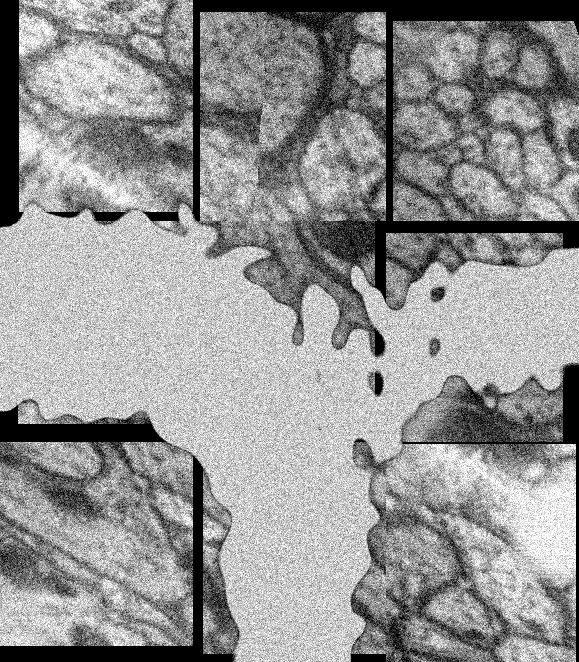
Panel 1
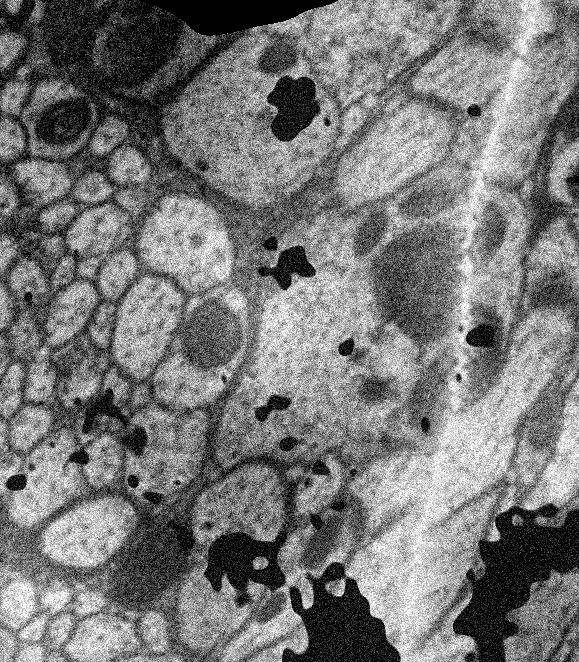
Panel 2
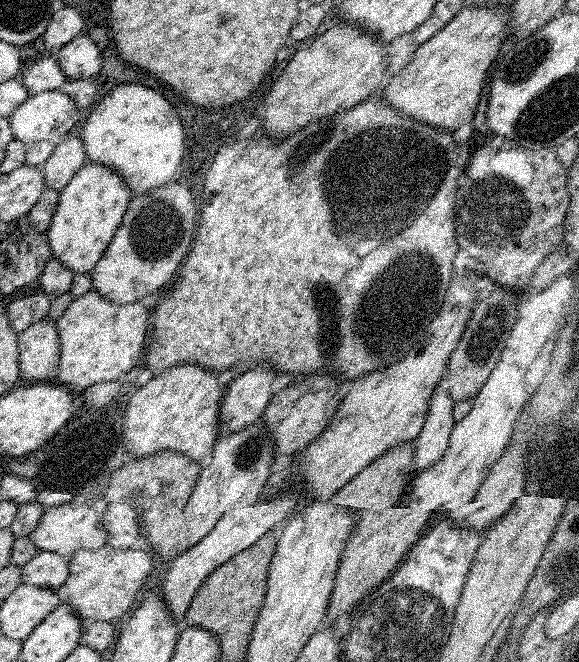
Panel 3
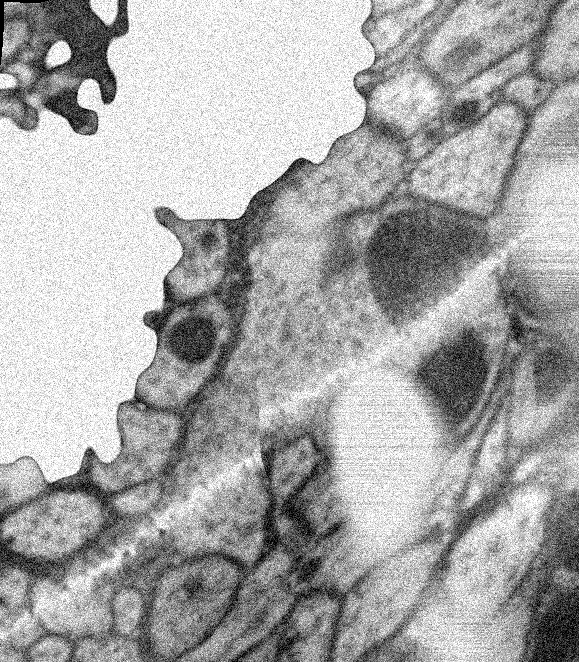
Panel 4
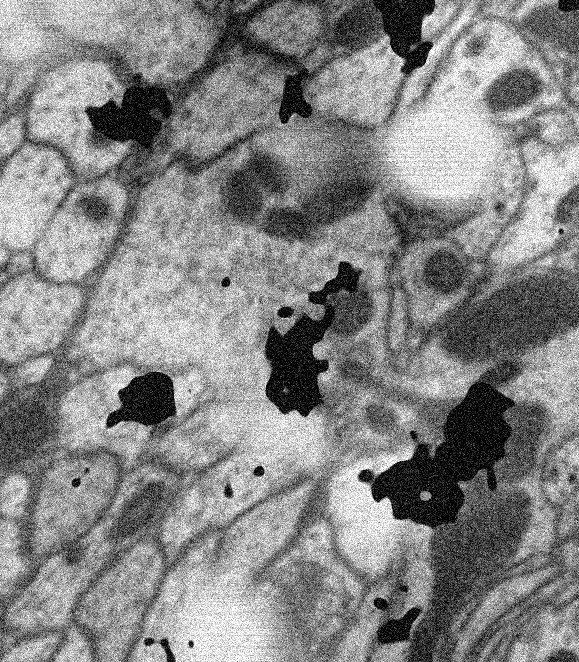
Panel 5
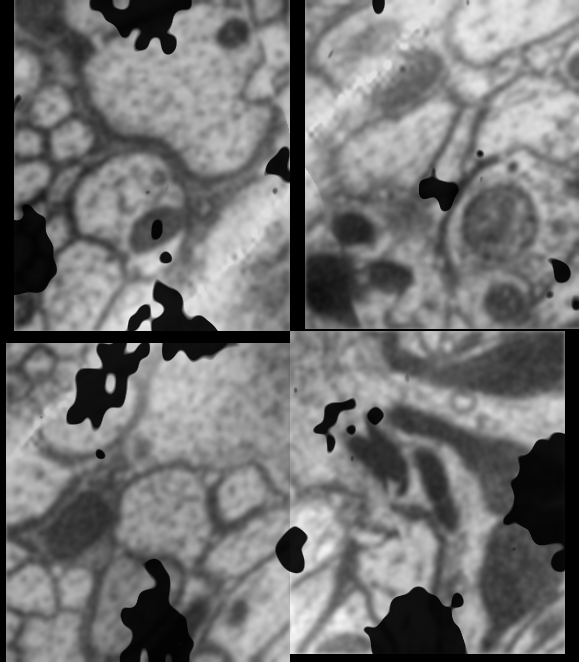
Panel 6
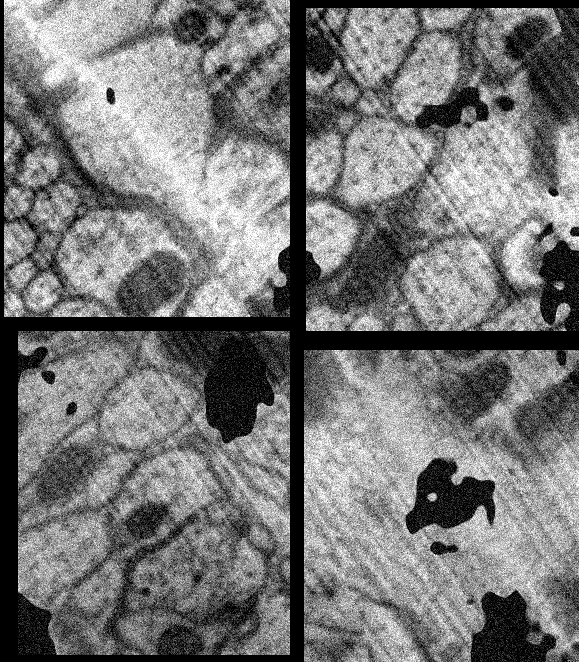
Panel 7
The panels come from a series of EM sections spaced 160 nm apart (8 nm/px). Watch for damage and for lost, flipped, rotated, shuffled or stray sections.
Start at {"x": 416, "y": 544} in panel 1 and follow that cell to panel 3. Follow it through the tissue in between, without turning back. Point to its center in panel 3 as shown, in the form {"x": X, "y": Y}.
{"x": 228, "y": 604}

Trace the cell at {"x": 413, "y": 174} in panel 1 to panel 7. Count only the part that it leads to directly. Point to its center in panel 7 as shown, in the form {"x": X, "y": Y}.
{"x": 45, "y": 291}

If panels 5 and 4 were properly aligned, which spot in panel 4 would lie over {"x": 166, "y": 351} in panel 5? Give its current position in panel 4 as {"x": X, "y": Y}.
{"x": 266, "y": 432}

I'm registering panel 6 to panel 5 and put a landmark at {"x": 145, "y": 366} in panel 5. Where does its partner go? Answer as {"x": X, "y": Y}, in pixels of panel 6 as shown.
{"x": 212, "y": 452}

